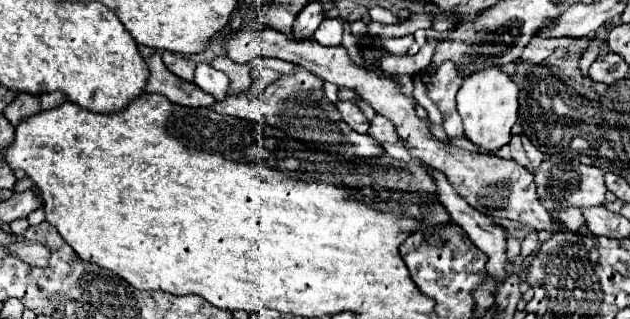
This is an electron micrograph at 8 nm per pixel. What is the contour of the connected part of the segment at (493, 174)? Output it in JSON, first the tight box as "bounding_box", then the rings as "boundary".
{"bounding_box":[225,28,563,232],"boundary":[[[249,28],[249,30],[241,30],[241,32],[229,32],[229,36],[225,36],[225,42],[227,42],[225,54],[233,62],[247,64],[257,56],[273,56],[273,58],[281,58],[281,60],[293,62],[297,66],[303,66],[305,70],[309,70],[311,74],[319,76],[325,82],[353,90],[357,94],[357,98],[365,100],[377,114],[389,118],[393,122],[393,126],[397,126],[399,140],[405,142],[405,148],[409,150],[409,154],[413,158],[417,158],[425,166],[445,174],[445,178],[457,190],[457,194],[469,206],[479,210],[481,214],[491,216],[491,218],[517,220],[521,224],[533,226],[535,230],[545,230],[545,228],[553,228],[553,232],[563,230],[563,224],[555,226],[551,214],[539,204],[533,174],[529,170],[519,166],[515,160],[503,160],[499,156],[489,156],[483,152],[469,152],[469,150],[461,150],[461,148],[455,148],[451,144],[439,142],[429,132],[427,124],[417,116],[415,100],[411,96],[405,96],[401,92],[399,84],[395,84],[393,80],[379,78],[373,70],[353,62],[343,46],[327,48],[327,46],[317,44],[315,40],[291,42],[285,34],[271,30],[271,28],[267,28],[267,30],[251,30]]]}

